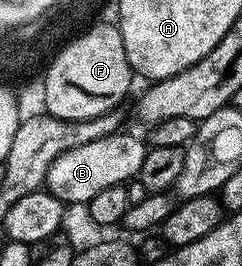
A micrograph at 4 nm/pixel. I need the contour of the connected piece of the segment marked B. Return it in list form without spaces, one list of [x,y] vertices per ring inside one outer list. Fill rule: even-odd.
[[[110,131],[97,141],[83,143],[83,147],[75,147],[71,151],[61,153],[59,159],[51,163],[45,176],[45,185],[48,192],[63,203],[84,206],[91,199],[95,199],[99,191],[134,180],[143,167],[146,148],[146,142],[141,142],[129,133]]]

